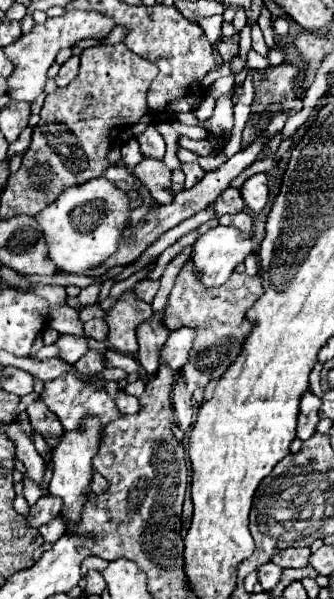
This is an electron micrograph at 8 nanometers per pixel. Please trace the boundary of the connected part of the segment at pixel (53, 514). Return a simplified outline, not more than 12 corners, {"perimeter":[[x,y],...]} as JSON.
{"perimeter":[[45,494],[27,516],[35,528],[51,522],[63,510],[59,498]]}

